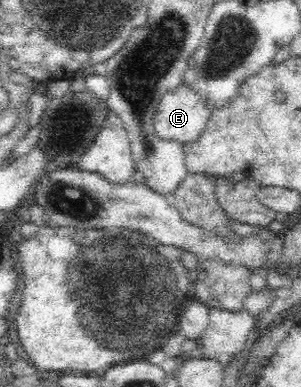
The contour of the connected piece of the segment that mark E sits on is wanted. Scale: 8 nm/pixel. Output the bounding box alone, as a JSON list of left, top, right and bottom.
[152,86,213,143]

